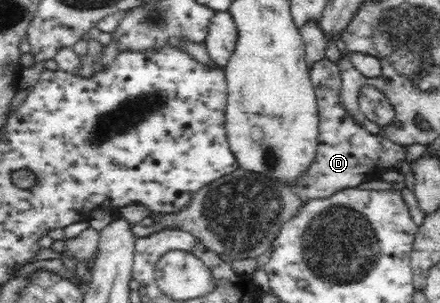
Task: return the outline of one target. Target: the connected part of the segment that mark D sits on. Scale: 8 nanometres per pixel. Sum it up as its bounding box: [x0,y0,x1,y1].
[294,61,406,202]

